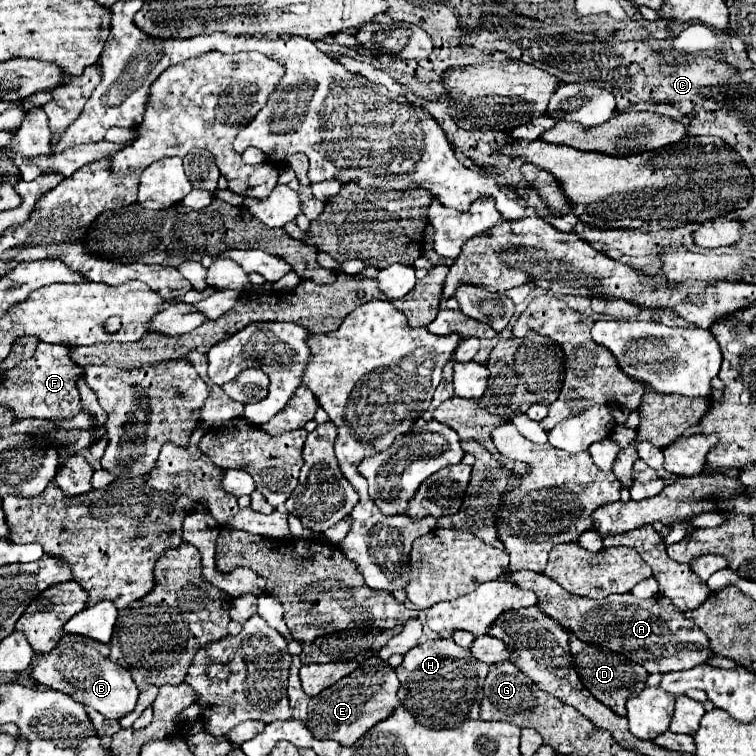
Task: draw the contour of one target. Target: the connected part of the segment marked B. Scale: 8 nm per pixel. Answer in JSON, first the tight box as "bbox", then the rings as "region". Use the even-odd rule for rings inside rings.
{"bbox":[30,639,138,719],"region":[[[76,639],[60,641],[56,649],[52,649],[52,653],[34,653],[30,665],[30,677],[56,691],[68,693],[70,697],[74,697],[74,701],[80,701],[82,705],[96,709],[104,717],[112,717],[112,719],[120,719],[128,715],[138,699],[138,689],[128,669],[100,655],[94,647],[86,645],[84,641],[76,641]]]}

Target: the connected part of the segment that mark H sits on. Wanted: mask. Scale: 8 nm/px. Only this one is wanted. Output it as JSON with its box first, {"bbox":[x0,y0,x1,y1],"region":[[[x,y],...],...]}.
{"bbox":[396,639,488,729],"region":[[[430,639],[412,647],[396,675],[402,683],[400,701],[402,707],[412,713],[424,727],[452,729],[462,721],[476,719],[480,711],[480,699],[484,695],[482,685],[488,673],[488,665],[476,661],[468,649],[456,645],[452,639]]]}

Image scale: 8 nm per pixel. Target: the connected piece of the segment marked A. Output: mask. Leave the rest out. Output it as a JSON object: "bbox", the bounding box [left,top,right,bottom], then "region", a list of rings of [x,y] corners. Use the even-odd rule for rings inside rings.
{"bbox":[504,571,712,673],"region":[[[506,571],[504,577],[524,589],[532,589],[538,595],[538,607],[552,619],[556,619],[564,629],[572,631],[578,639],[594,645],[614,645],[616,653],[622,653],[630,661],[642,665],[648,673],[670,673],[684,671],[708,661],[712,653],[708,637],[676,609],[668,597],[654,595],[650,599],[638,599],[632,593],[608,595],[600,601],[588,597],[576,597],[564,591],[556,581],[544,573],[532,571]]]}

